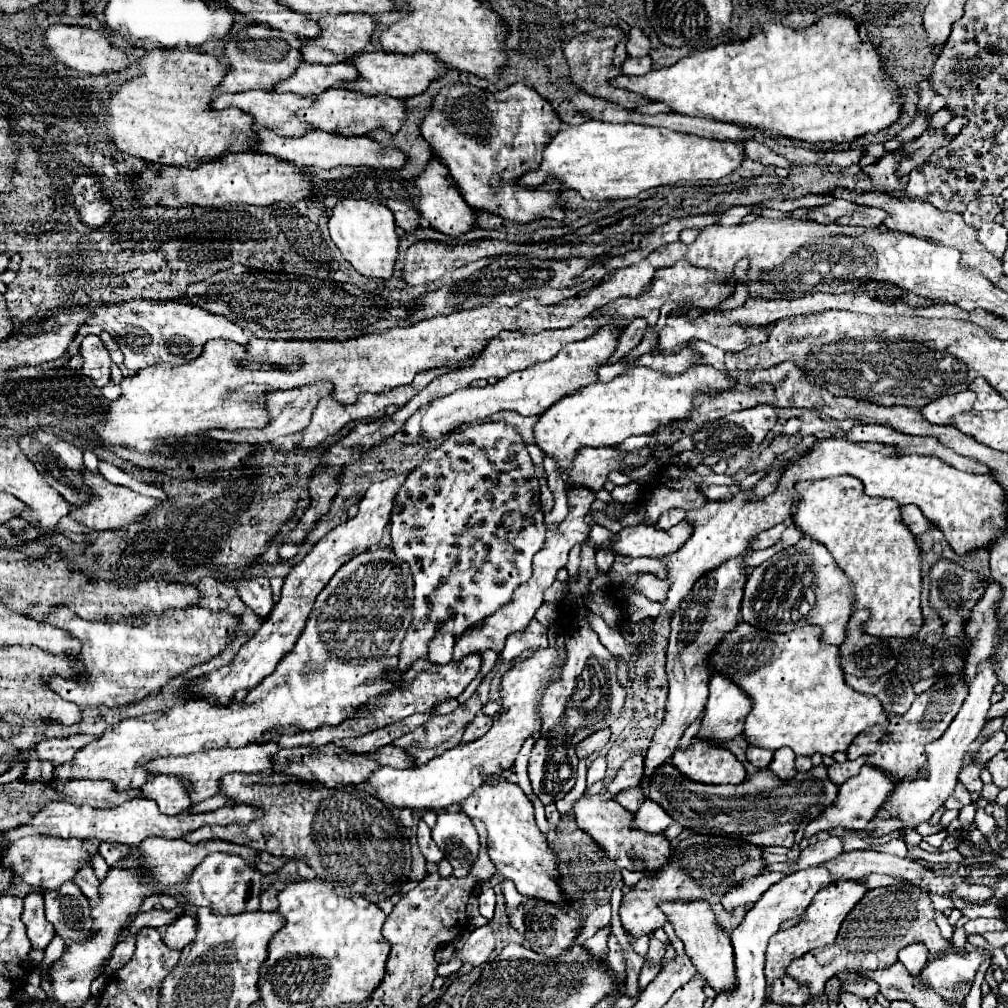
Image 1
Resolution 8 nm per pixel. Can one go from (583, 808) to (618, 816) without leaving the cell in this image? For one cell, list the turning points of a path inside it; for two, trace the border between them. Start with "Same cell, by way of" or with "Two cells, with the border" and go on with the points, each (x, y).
Same cell, by way of (607, 814)

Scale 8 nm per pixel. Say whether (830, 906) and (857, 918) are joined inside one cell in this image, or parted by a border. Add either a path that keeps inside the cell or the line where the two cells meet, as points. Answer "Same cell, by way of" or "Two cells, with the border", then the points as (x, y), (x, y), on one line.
Two cells, with the border (805, 955), (816, 947), (834, 944), (844, 919), (846, 919), (848, 913), (861, 901), (861, 898), (864, 898), (864, 895), (870, 889)

